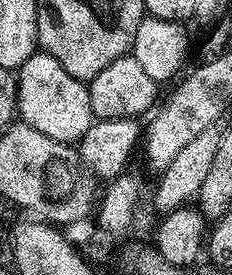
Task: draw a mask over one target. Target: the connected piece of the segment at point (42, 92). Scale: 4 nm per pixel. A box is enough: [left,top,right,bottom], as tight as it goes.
[16,50,94,146]

